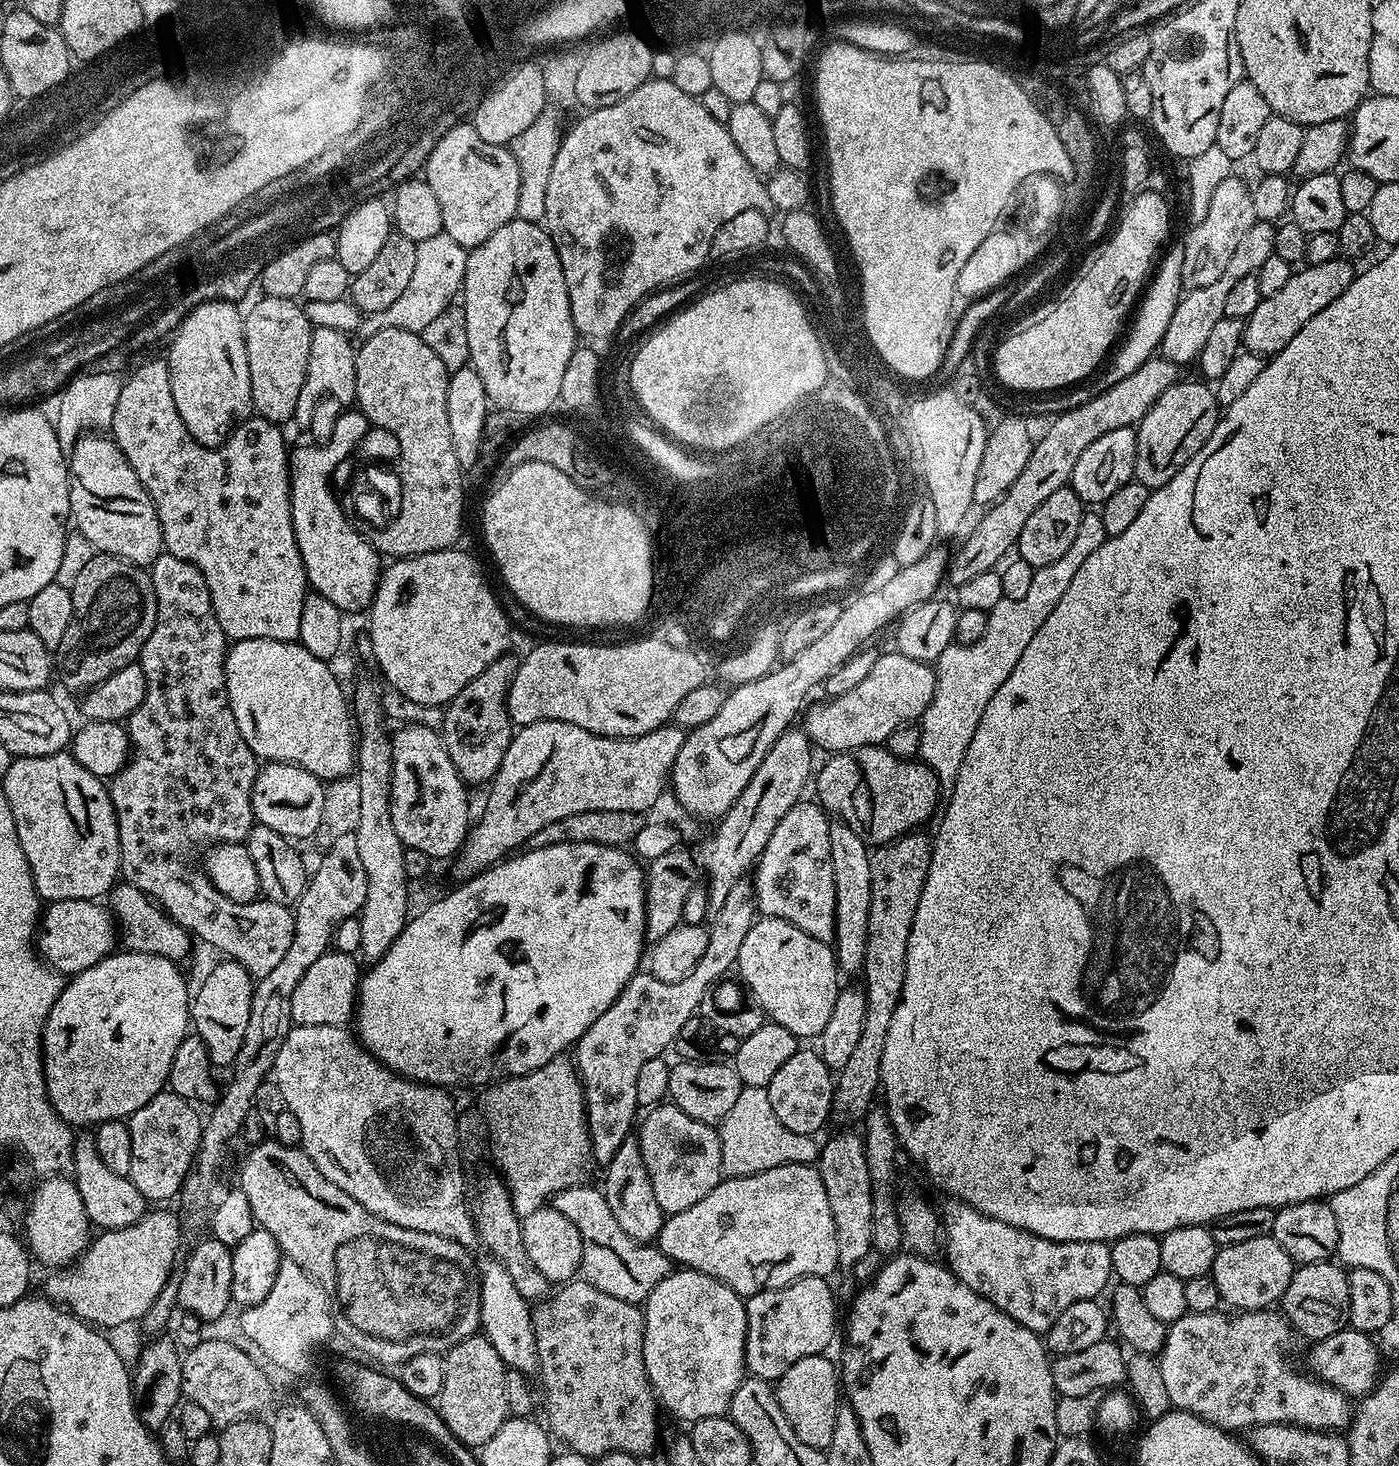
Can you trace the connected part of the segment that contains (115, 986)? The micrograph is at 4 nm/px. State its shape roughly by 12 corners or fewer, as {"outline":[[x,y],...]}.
{"outline":[[117,950],[44,1020],[73,1126],[165,1091],[190,1032],[181,965]]}

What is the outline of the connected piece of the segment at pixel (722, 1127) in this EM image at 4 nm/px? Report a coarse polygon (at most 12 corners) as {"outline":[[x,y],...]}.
{"outline":[[741,1087],[718,1125],[722,1169],[815,1165],[819,1143],[778,1122],[767,1088]]}

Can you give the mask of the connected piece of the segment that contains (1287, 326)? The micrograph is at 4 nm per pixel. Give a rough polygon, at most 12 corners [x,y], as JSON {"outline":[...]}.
{"outline":[[1337,258],[1293,271],[1244,321],[1243,347],[1271,358],[1342,290]]}

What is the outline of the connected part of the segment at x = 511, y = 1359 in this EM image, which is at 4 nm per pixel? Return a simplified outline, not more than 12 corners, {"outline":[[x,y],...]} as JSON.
{"outline":[[477,1257],[481,1331],[505,1367],[538,1369],[529,1301]]}

